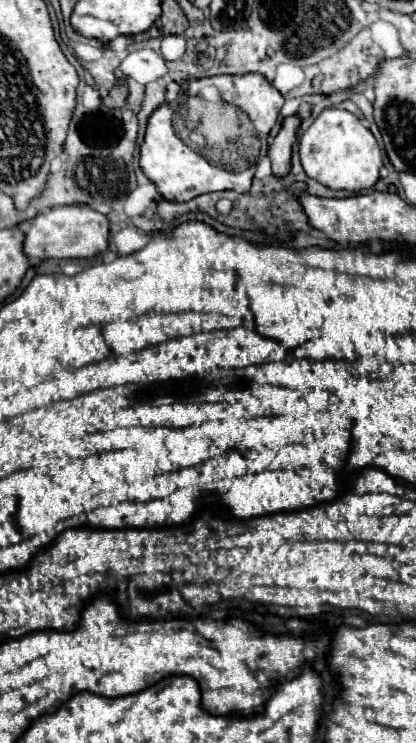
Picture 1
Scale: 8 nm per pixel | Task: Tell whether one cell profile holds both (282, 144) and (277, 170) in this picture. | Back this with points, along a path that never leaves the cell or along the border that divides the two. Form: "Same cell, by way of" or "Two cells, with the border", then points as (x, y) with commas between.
Same cell, by way of (282, 157)

